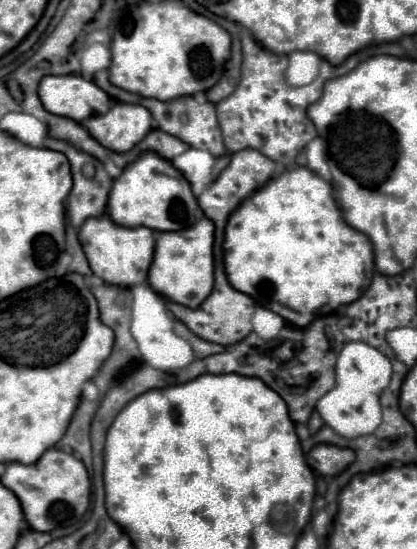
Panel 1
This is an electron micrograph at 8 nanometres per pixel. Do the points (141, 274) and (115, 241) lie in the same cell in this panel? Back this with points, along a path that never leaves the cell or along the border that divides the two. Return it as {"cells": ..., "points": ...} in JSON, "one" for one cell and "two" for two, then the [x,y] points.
{"cells":"one","points":[[119,277]]}

